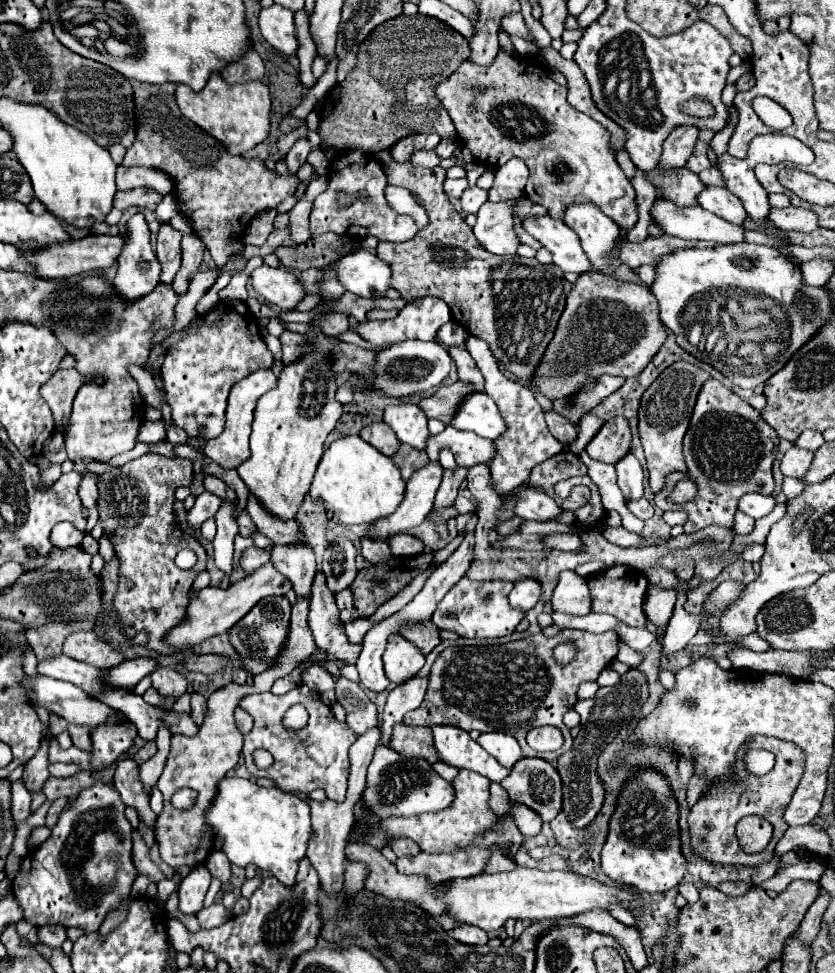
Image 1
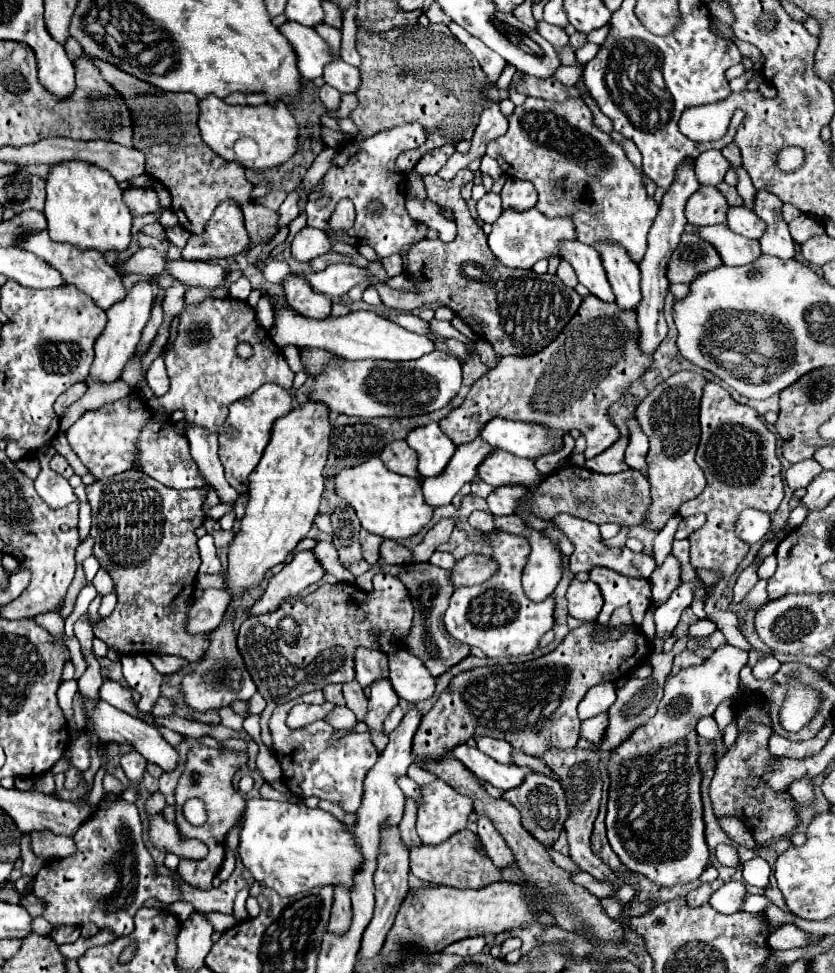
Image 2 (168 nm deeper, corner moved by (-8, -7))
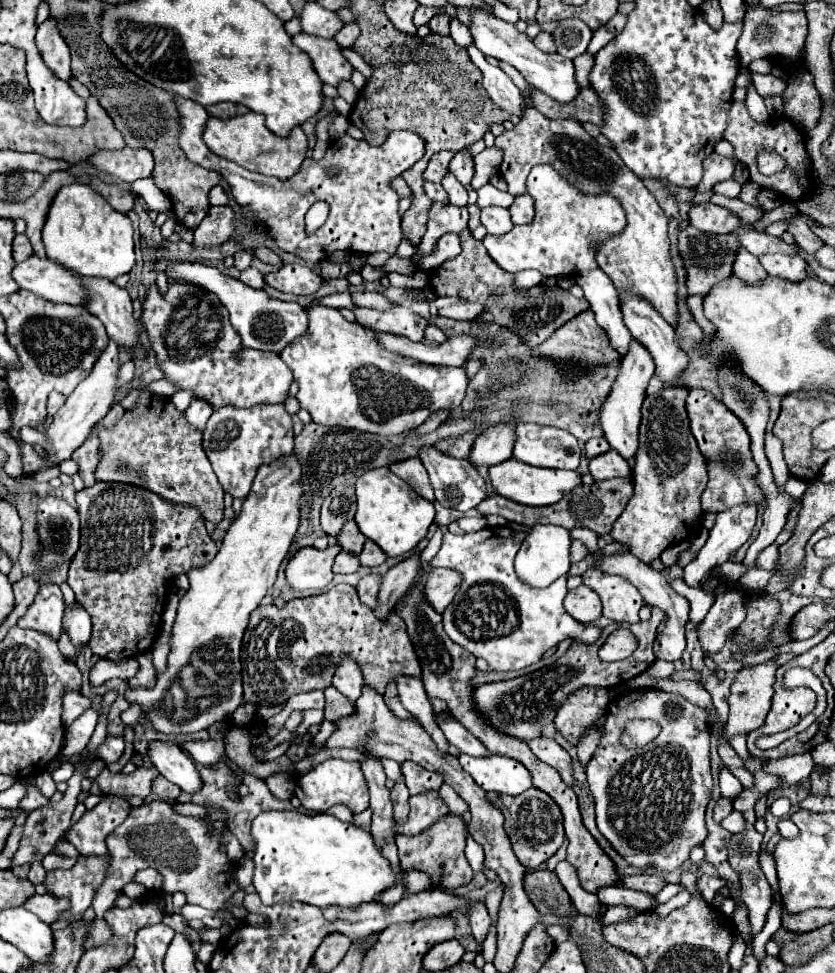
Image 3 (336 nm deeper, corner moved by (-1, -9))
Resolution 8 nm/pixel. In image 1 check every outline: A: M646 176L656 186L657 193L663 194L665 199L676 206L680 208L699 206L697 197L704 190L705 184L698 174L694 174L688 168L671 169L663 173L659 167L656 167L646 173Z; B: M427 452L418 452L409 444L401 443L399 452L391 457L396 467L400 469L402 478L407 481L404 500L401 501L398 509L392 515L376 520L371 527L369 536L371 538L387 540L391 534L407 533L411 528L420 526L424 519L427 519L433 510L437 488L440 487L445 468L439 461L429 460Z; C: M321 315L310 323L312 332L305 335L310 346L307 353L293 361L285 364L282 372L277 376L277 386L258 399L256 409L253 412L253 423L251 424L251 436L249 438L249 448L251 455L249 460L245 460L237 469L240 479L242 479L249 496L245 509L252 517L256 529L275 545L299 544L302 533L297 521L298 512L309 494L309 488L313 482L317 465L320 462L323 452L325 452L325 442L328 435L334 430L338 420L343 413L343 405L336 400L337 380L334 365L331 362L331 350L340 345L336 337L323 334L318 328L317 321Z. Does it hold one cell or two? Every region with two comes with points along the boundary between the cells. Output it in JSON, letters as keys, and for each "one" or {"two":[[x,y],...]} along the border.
{"A":"one","B":{"two":[[429,461],[415,471],[407,481]]},"C":{"two":[[249,495],[270,514],[285,520],[295,520]]}}

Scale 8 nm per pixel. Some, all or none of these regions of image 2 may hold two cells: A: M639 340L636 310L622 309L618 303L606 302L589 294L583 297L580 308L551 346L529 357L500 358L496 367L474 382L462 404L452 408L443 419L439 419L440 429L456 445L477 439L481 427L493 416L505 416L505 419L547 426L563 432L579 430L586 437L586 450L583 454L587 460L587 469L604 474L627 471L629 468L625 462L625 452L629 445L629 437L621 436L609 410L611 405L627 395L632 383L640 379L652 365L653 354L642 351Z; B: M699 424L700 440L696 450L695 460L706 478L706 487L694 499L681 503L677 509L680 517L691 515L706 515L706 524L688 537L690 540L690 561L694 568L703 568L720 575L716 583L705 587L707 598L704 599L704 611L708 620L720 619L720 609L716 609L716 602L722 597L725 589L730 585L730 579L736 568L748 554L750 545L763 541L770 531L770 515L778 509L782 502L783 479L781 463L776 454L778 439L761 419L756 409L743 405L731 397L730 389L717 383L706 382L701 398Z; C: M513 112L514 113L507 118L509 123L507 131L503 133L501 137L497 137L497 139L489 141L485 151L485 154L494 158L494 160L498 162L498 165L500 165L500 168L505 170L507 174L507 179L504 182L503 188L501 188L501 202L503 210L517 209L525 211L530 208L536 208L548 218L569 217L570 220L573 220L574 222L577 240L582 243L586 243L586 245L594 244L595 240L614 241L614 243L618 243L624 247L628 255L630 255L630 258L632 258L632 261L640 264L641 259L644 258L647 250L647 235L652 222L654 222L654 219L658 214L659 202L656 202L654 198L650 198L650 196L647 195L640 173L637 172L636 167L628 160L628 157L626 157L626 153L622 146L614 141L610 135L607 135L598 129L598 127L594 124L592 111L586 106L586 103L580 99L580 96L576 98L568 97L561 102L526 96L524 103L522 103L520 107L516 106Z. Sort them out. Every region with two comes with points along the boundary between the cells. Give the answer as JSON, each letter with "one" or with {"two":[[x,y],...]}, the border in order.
{"A":{"two":[[621,436],[597,454],[586,459]]},"B":{"two":[[771,513],[759,508],[747,507],[736,518],[735,532],[750,544]]},"C":{"two":[[507,176],[526,178],[533,185],[537,195],[535,207]]}}

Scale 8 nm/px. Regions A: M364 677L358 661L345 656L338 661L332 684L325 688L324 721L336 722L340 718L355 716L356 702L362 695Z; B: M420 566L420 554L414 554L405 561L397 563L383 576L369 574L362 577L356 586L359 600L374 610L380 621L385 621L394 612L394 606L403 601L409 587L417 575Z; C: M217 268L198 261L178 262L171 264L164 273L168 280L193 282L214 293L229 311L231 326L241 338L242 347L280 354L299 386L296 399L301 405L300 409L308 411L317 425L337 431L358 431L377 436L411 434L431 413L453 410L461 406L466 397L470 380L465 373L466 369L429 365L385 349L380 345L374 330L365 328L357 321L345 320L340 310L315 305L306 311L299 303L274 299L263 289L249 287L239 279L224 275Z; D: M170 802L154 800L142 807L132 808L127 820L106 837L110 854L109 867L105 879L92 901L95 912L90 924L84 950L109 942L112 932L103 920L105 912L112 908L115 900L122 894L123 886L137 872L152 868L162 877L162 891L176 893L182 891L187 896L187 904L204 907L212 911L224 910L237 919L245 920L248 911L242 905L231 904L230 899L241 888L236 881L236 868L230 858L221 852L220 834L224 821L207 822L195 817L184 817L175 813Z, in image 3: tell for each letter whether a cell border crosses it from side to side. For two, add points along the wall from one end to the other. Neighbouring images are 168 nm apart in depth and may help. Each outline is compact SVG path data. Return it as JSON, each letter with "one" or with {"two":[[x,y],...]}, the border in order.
{"A":{"two":[[331,684],[343,694],[355,702]]},"B":{"two":[[382,576],[376,594],[374,609]]},"C":{"two":[[307,311],[307,329],[305,333],[293,340],[280,354]]},"D":"one"}

